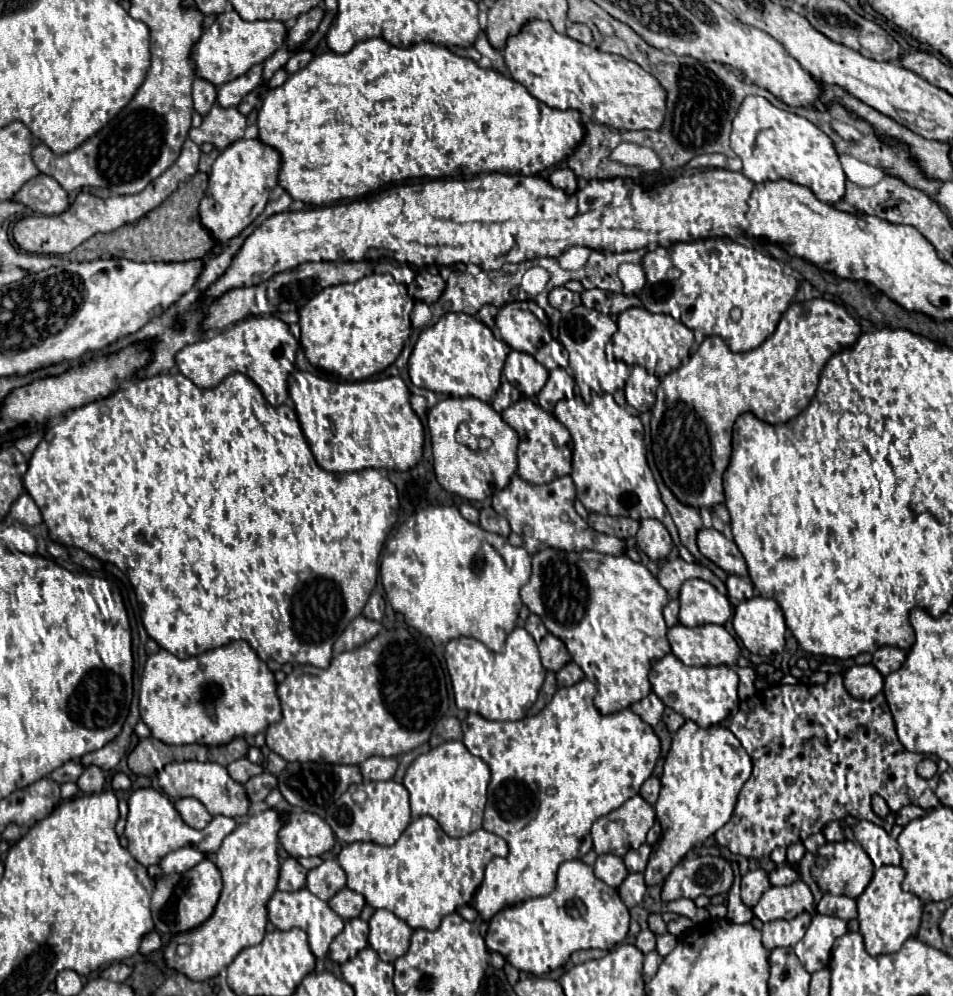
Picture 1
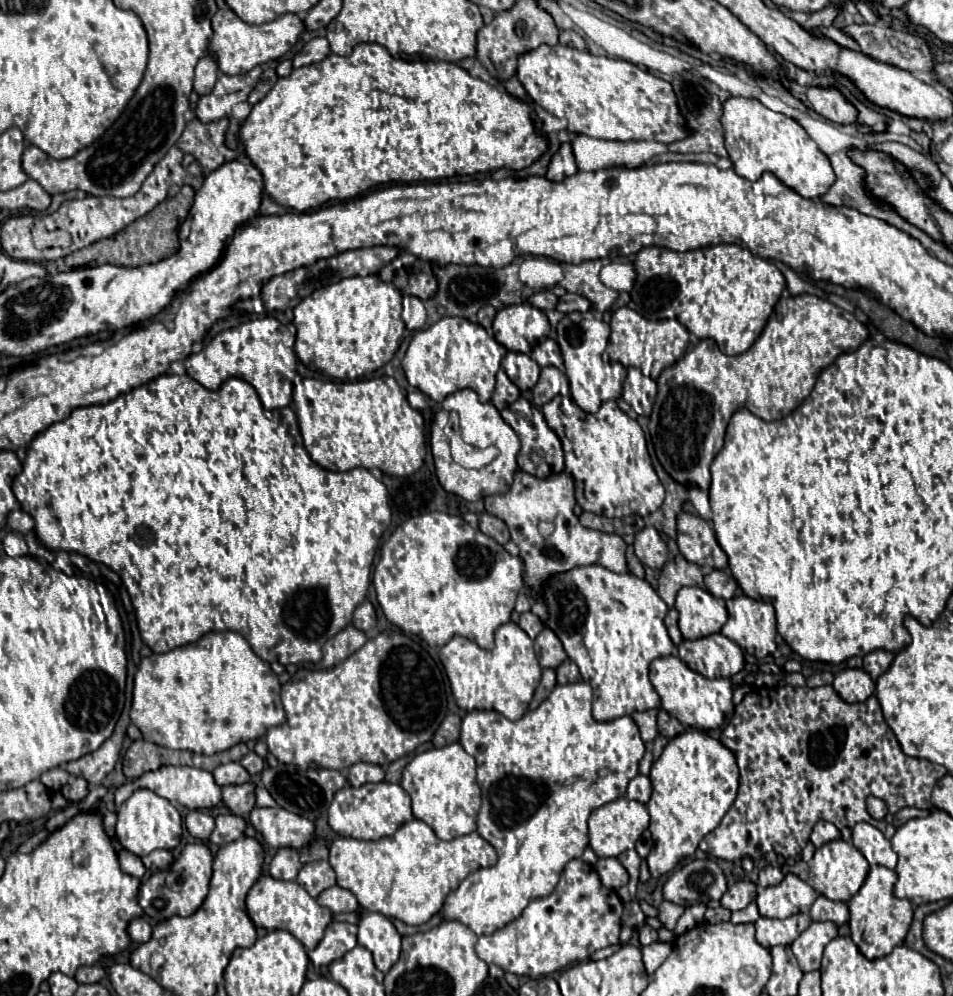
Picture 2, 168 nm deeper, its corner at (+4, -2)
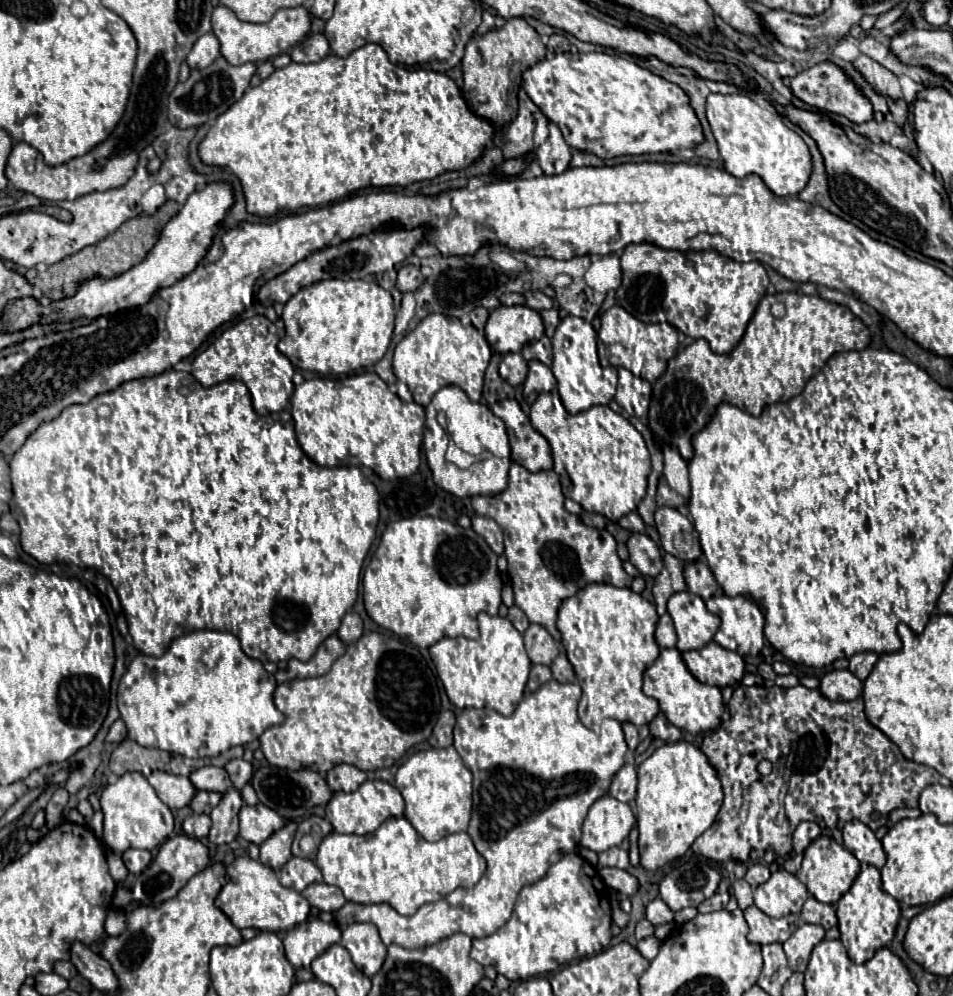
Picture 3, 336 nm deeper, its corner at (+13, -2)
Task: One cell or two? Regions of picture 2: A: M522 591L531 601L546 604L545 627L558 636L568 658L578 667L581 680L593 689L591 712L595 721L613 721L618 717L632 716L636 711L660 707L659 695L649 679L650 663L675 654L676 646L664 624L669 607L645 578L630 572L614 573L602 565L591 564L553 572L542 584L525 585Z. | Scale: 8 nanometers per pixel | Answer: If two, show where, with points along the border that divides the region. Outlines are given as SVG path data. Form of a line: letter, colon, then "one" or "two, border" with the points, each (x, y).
A: one

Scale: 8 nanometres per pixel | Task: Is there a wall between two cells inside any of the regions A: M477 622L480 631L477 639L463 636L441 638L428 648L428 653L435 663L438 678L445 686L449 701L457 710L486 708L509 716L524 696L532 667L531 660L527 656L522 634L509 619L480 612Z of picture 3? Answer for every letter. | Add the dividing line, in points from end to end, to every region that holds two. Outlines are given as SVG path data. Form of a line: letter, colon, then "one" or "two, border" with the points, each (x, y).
A: one

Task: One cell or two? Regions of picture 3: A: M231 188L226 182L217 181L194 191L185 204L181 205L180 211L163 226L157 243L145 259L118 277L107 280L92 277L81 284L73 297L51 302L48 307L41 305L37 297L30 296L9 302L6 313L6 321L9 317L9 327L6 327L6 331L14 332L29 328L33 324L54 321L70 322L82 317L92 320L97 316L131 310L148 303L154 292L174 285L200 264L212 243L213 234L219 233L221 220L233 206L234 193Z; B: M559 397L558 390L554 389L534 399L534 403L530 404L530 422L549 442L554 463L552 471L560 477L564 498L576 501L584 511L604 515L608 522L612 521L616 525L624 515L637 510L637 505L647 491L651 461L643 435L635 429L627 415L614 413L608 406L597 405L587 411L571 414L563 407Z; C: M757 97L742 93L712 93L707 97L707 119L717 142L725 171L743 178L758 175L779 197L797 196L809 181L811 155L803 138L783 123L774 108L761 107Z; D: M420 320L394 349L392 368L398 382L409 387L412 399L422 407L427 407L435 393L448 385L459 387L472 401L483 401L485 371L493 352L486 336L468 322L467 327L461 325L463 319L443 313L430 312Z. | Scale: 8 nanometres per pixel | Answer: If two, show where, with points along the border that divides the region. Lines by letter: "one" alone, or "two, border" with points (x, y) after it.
A: one
B: one
C: one
D: one

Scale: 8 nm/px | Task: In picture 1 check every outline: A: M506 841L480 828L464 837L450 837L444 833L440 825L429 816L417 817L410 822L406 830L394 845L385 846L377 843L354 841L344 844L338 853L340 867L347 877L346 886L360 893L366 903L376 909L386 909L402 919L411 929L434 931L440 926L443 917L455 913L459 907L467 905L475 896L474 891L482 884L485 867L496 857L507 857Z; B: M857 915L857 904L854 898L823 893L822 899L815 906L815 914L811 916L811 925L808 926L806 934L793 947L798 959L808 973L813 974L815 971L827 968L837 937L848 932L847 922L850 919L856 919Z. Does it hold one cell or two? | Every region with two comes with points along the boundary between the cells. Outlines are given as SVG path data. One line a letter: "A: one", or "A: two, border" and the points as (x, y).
A: one
B: two, border (815, 912), (838, 916), (847, 921)

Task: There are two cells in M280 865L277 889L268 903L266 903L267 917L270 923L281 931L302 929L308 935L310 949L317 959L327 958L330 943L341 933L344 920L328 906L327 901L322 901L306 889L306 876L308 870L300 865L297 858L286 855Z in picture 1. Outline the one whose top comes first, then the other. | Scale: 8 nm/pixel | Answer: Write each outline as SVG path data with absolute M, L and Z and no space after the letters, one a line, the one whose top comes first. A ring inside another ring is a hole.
M286 855L280 865L277 888L280 891L298 891L306 885L308 870L300 865L297 858Z
M306 887L298 891L280 891L278 888L266 903L267 917L270 923L281 931L290 929L302 929L308 935L310 949L317 959L327 958L330 943L341 933L344 920L328 906L327 901L322 901L310 893Z

